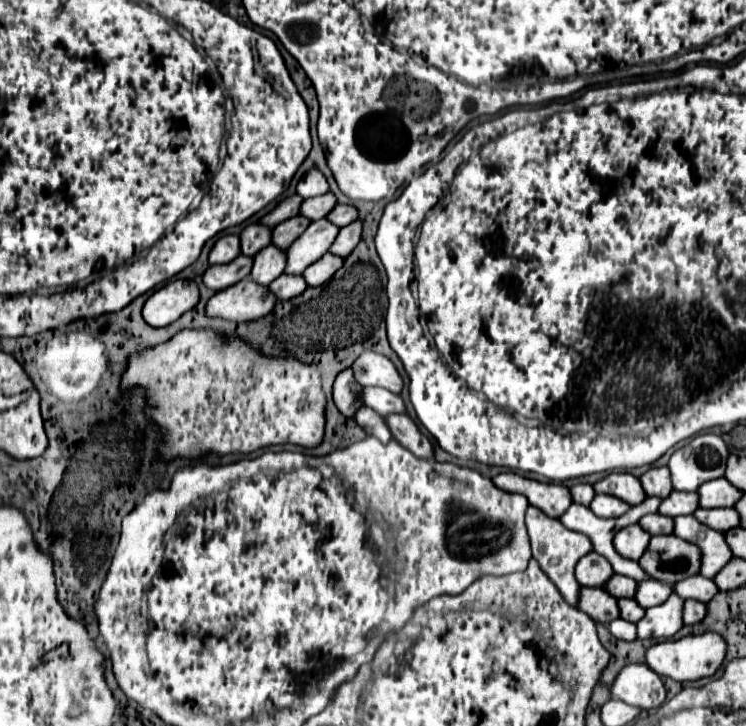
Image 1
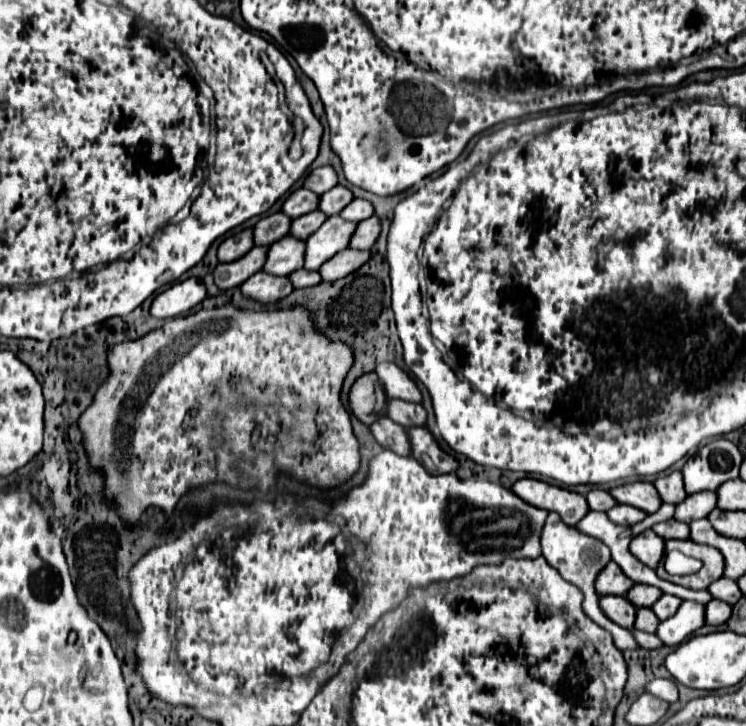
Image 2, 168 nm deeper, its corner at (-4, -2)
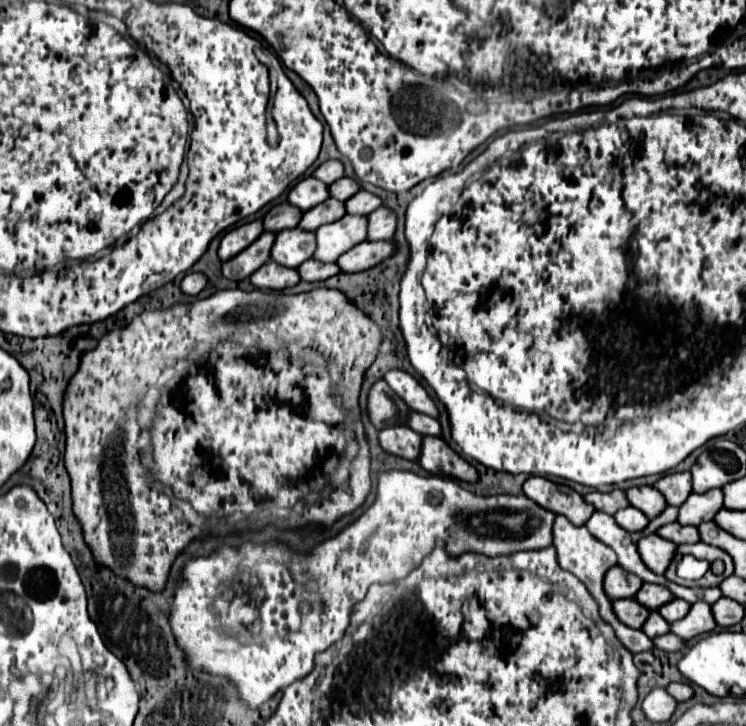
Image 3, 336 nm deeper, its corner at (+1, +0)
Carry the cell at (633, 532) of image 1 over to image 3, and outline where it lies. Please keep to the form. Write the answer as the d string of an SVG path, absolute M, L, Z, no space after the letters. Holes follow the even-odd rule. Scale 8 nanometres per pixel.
M656 533L646 535L638 541L638 553L640 553L644 565L656 575L662 575L666 571L670 559L674 555L674 549L676 549L674 543L658 537Z

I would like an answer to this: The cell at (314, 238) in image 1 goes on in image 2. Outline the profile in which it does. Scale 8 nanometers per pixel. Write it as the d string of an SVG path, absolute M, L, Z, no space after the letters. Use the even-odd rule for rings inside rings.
M339 215L329 217L307 241L305 249L305 269L317 271L325 261L329 261L335 253L349 247L349 241L355 233L357 223L345 221Z

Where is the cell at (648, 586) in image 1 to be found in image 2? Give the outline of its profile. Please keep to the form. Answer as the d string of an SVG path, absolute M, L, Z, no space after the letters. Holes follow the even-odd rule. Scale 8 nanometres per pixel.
M663 595L651 609L655 611L655 615L657 615L661 621L665 621L665 619L669 619L671 615L675 615L675 611L679 609L681 603L683 603L683 599L679 599L679 597Z

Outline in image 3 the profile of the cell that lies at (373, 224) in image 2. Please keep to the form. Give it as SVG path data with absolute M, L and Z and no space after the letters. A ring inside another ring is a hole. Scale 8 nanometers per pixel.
M378 207L368 215L368 241L392 239L396 229L396 213L388 207Z

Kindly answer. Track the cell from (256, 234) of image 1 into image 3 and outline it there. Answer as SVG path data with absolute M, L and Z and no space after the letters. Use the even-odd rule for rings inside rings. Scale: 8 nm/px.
M280 203L280 205L274 205L262 219L264 223L264 231L272 231L272 233L278 233L282 229L290 229L290 227L296 227L298 221L302 217L302 211L288 205L288 203Z

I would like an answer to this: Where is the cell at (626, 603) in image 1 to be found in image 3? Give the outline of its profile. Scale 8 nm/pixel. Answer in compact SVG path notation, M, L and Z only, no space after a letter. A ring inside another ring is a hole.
M650 611L650 617L648 617L648 619L644 621L644 625L642 625L642 631L644 631L650 639L668 633L668 629L670 629L670 625L666 623L666 619L662 619L662 615L660 615L658 611Z

